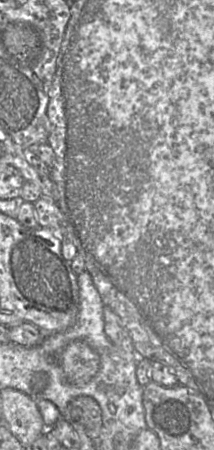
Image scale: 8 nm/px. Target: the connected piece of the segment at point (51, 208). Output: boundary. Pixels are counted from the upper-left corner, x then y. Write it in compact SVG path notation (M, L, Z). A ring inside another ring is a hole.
M42 195L33 204L39 225L59 238L63 257L70 262L76 257L80 248L83 248L72 222L52 197Z

